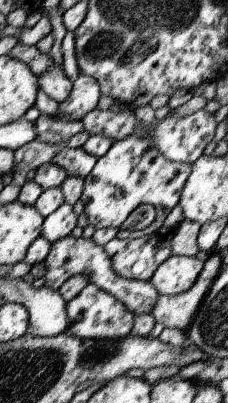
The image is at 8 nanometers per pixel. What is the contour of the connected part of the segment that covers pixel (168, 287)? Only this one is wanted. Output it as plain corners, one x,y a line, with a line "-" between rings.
174,256
162,263
149,280
158,294
177,295
188,291
204,266
198,257

